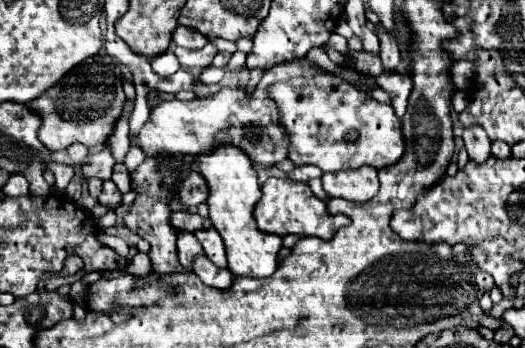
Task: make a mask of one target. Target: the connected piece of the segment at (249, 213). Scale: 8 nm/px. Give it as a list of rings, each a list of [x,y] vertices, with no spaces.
[[[221,146],[209,154],[199,154],[195,162],[199,174],[203,174],[209,184],[209,218],[225,242],[229,270],[235,276],[253,278],[273,274],[277,270],[277,254],[283,246],[283,238],[277,234],[263,234],[255,226],[253,210],[261,198],[261,188],[257,182],[257,172],[247,154],[235,146]]]

